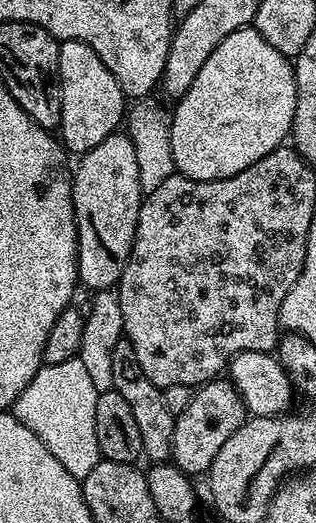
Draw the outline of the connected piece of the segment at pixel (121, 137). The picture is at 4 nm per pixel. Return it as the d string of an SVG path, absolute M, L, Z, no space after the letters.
M117 131L106 135L98 147L79 154L72 173L72 202L76 216L76 272L81 286L88 291L110 289L120 284L120 276L128 262L128 256L134 243L138 227L138 215L142 194L138 183L138 158L134 152L134 143L127 132Z

